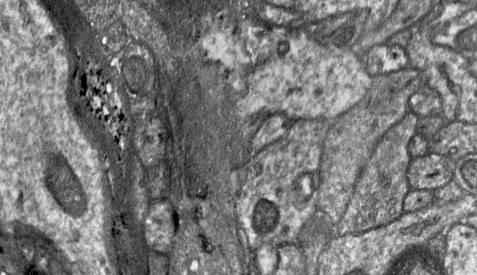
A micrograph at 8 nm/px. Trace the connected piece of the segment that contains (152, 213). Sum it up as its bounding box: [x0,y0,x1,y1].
[142,199,176,255]

